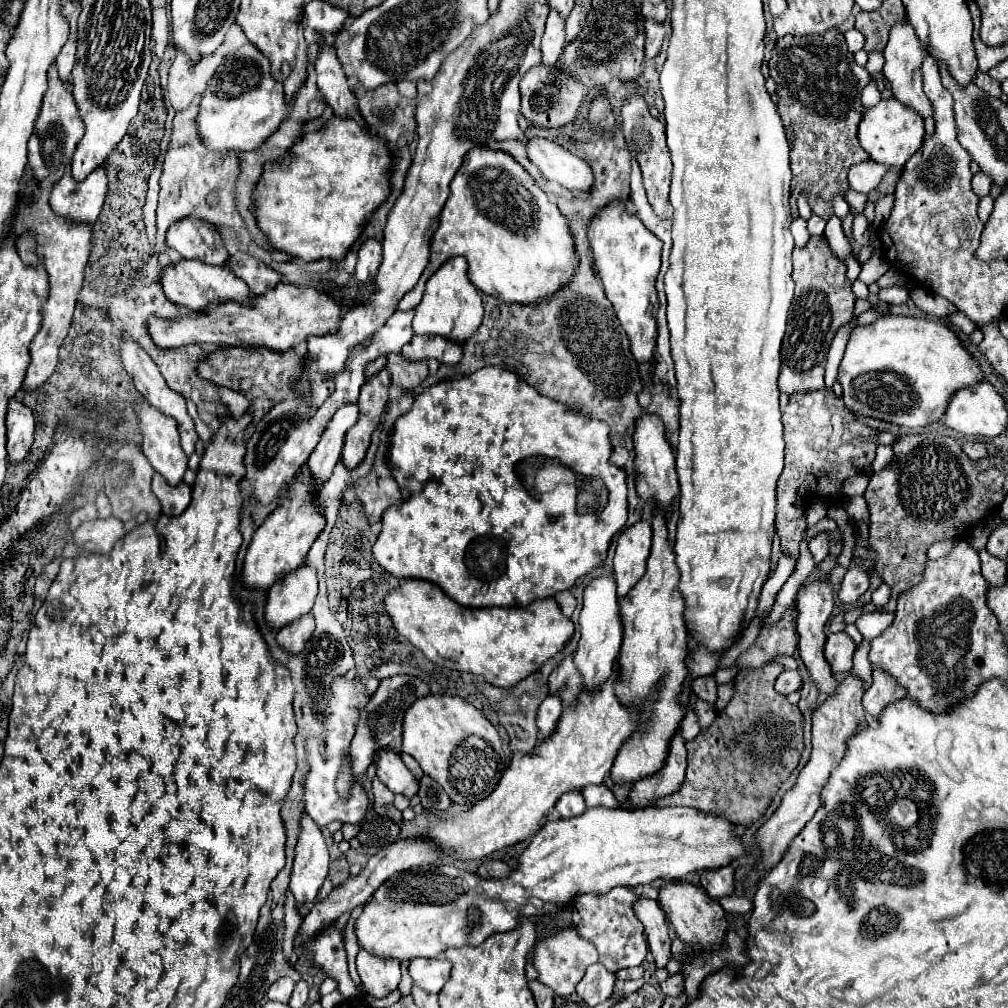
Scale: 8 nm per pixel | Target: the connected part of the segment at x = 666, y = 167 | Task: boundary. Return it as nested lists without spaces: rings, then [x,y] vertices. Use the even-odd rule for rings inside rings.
[[[629,97],[621,111],[621,131],[625,141],[643,171],[643,183],[651,207],[659,217],[669,215],[669,185],[671,185],[671,157],[665,143],[665,123],[649,113],[647,103],[641,97]]]

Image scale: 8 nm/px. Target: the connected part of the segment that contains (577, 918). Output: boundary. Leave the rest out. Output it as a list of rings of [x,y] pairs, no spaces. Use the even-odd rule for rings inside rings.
[[[615,887],[603,895],[583,893],[575,897],[573,925],[581,937],[593,941],[599,953],[599,963],[603,963],[607,971],[617,973],[623,967],[637,967],[645,961],[647,939],[641,921],[633,913],[635,901],[637,895],[629,887]]]

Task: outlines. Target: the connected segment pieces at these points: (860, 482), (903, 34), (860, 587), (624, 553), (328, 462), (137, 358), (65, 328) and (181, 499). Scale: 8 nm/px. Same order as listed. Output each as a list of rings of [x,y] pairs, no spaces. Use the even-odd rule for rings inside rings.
[[[863,473],[847,477],[841,483],[841,495],[863,495],[865,487],[867,487],[867,481],[869,481],[869,477],[863,475]]]
[[[907,17],[897,21],[897,25],[891,29],[889,43],[883,49],[883,55],[885,55],[883,75],[887,77],[887,81],[891,81],[891,91],[893,91],[895,99],[899,99],[901,103],[913,107],[921,117],[933,115],[933,107],[927,101],[927,95],[923,93],[923,73],[921,73],[921,65],[927,57],[927,51],[925,51],[925,45],[921,43],[921,39],[915,33],[915,27],[909,25]]]
[[[851,561],[849,571],[847,571],[845,579],[843,579],[843,585],[841,585],[837,597],[843,603],[857,603],[857,599],[867,591],[867,587],[869,587],[869,575],[867,575],[867,571],[859,563]]]
[[[639,521],[619,535],[615,559],[613,559],[619,597],[629,593],[631,587],[643,577],[649,549],[651,549],[651,523],[649,521]]]
[[[345,405],[345,409],[339,409],[333,421],[329,421],[317,449],[313,449],[307,465],[311,471],[311,483],[315,485],[317,491],[325,485],[325,481],[329,481],[333,467],[341,459],[343,437],[355,425],[357,415],[359,415],[357,405]]]
[[[133,339],[123,341],[123,345],[121,345],[121,359],[123,359],[125,371],[133,377],[133,383],[135,383],[137,391],[141,391],[143,397],[145,397],[155,409],[159,409],[159,411],[165,413],[165,415],[171,415],[171,417],[177,421],[177,429],[179,429],[179,435],[181,435],[181,447],[183,447],[183,451],[185,451],[187,455],[193,455],[199,437],[197,437],[197,433],[195,433],[193,419],[191,419],[189,413],[187,413],[187,401],[185,401],[185,397],[181,397],[179,393],[175,393],[173,389],[167,387],[167,383],[165,383],[163,375],[159,373],[157,365],[153,363],[153,359],[151,359]]]
[[[37,189],[37,209],[33,209],[33,213],[25,213],[25,217],[19,217],[15,221],[15,229],[17,229],[17,237],[25,229],[31,229],[31,231],[37,233],[35,253],[43,257],[43,263],[45,263],[45,269],[47,269],[49,281],[51,281],[49,301],[45,305],[45,319],[43,319],[43,325],[41,325],[41,331],[37,333],[37,337],[33,339],[33,345],[31,345],[31,365],[29,365],[27,377],[23,381],[23,391],[25,391],[25,389],[37,389],[55,371],[57,351],[59,351],[63,339],[69,333],[73,313],[75,313],[75,307],[77,307],[77,297],[79,297],[81,287],[83,287],[85,267],[87,267],[89,253],[91,253],[93,225],[69,223],[67,219],[57,217],[49,209],[47,199],[43,199],[43,193]]]
[[[155,473],[153,477],[153,493],[161,501],[165,515],[181,515],[191,503],[191,487],[187,483],[181,483],[177,487],[165,485],[159,473]]]

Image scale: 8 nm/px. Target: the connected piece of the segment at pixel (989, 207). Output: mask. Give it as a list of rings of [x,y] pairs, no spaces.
[[[991,195],[981,197],[981,201],[979,201],[979,217],[981,217],[981,221],[983,221],[983,223],[987,223],[987,221],[989,221],[991,211],[993,211],[993,197],[991,197]]]

